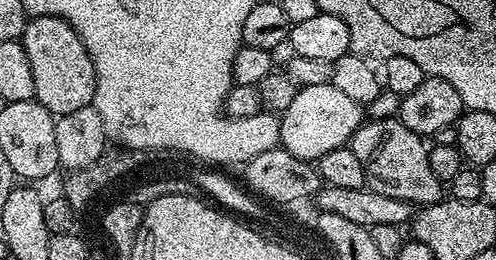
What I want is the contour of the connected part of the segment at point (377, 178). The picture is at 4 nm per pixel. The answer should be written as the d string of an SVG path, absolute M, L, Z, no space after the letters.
M394 116L364 120L352 135L349 147L365 170L366 188L377 191L377 195L405 199L412 207L433 205L444 196L444 182L439 181L437 175L433 175L433 167L429 167L428 142Z

